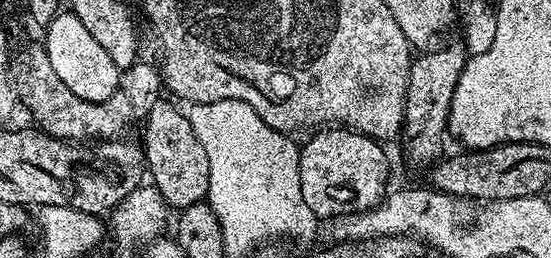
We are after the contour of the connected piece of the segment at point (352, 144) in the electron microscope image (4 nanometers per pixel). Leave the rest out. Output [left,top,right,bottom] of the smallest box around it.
[299,128,389,219]

